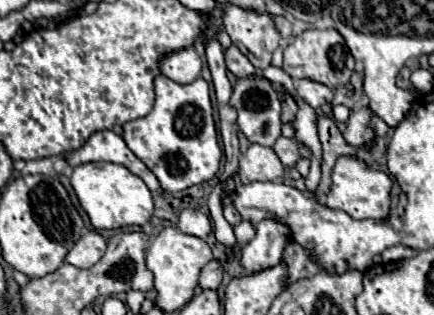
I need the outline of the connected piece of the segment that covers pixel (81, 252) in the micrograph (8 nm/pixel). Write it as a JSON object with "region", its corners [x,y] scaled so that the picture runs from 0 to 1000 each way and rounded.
{"region":[[[205,733],[173,771],[173,784],[154,803],[150,829],[173,841],[173,848],[200,854],[200,848],[219,841],[233,822],[233,810],[242,803],[242,784],[247,784],[242,759],[228,740]]]}

